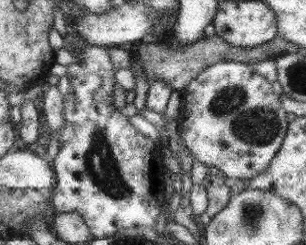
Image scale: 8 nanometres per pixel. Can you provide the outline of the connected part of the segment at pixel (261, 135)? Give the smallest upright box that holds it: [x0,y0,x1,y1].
[177,61,286,180]

